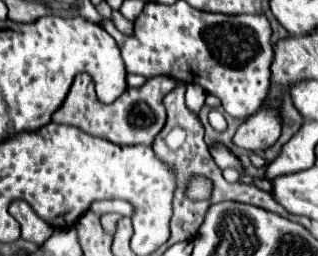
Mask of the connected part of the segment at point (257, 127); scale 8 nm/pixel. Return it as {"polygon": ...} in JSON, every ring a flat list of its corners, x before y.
{"polygon":[[260,109,256,115,252,115,238,127,234,143,248,151,262,151,272,147,278,141,278,137,280,137,280,119,276,117,276,111]]}

